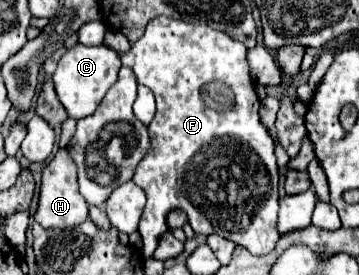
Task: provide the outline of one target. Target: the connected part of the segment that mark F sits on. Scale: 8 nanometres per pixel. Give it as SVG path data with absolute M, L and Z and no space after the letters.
M158 16L154 18L148 26L146 26L142 38L136 42L136 44L130 44L130 50L128 52L120 52L118 54L122 64L132 68L134 74L136 74L136 80L138 84L144 84L148 86L154 96L156 96L156 116L154 120L150 122L148 130L150 130L150 138L152 138L152 146L148 150L148 154L144 156L144 160L138 164L136 168L136 174L134 174L134 182L146 192L146 206L144 206L144 212L142 212L142 218L140 218L140 226L138 226L138 232L144 240L144 246L142 246L142 254L144 258L150 258L158 246L158 240L160 236L166 232L166 216L170 210L182 210L186 212L188 216L188 222L192 226L192 230L196 234L204 234L204 236L210 236L210 234L218 234L238 246L244 246L250 254L254 256L262 256L262 254L268 254L276 248L276 242L280 238L280 232L276 228L276 220L278 220L279 209L279 167L276 166L276 156L274 156L274 140L270 134L266 134L266 128L262 126L260 122L260 100L256 96L256 90L254 90L254 82L250 78L250 72L248 72L248 64L246 64L246 46L234 38L230 38L226 32L220 32L220 30L214 30L210 28L208 24L190 24L190 22L184 22L184 20L174 20L174 18L166 18L166 16Z

